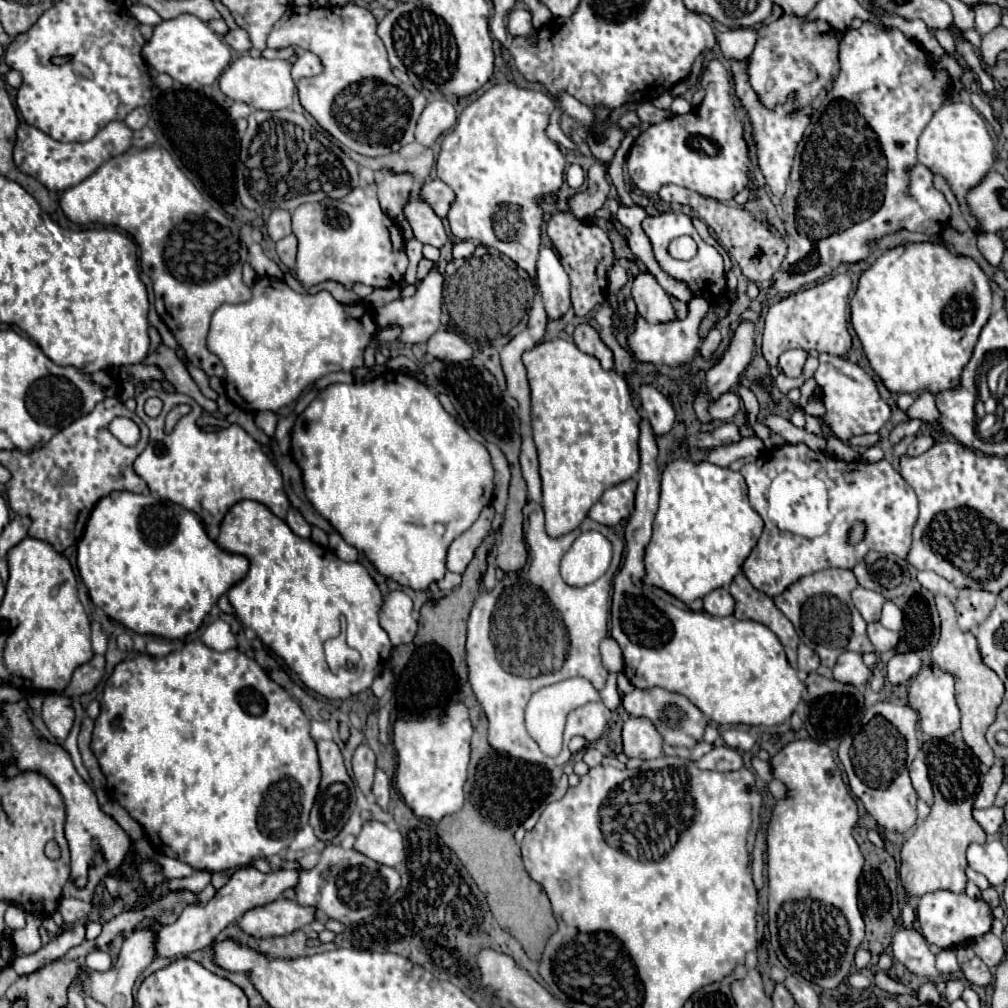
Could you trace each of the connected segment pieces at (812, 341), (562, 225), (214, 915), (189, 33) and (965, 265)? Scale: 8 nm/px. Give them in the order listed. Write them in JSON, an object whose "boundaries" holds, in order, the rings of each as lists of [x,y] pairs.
{"boundaries":[[[[846,273],[834,275],[824,283],[810,289],[796,291],[770,305],[766,313],[766,327],[762,339],[762,355],[770,367],[778,365],[778,357],[788,349],[804,349],[816,353],[828,353],[836,357],[848,357],[852,349],[852,337],[846,323],[846,305],[852,281]]],[[[554,213],[548,221],[548,237],[550,243],[556,247],[562,265],[570,277],[570,297],[572,307],[578,317],[588,315],[596,305],[600,305],[606,297],[606,283],[608,283],[608,271],[614,263],[612,243],[608,235],[590,221],[580,221],[570,213]]],[[[252,865],[236,869],[232,873],[232,877],[228,879],[228,883],[216,891],[214,899],[210,899],[206,905],[186,905],[184,911],[180,913],[180,917],[172,925],[164,925],[158,931],[158,941],[156,941],[158,955],[182,957],[192,951],[208,947],[222,929],[226,929],[230,923],[236,921],[236,917],[240,917],[242,913],[246,913],[252,907],[272,903],[282,895],[282,891],[296,887],[298,875],[300,875],[300,869],[290,869],[284,873],[262,873]]],[[[184,13],[174,19],[166,19],[154,27],[150,41],[142,49],[142,57],[148,65],[152,65],[154,71],[170,75],[172,79],[184,83],[186,88],[197,89],[212,85],[218,75],[228,67],[230,47],[204,21]]],[[[904,243],[884,251],[862,275],[858,289],[850,301],[850,321],[862,341],[864,353],[890,391],[944,391],[960,379],[962,367],[968,363],[972,349],[992,309],[992,289],[982,267],[966,257],[952,253],[942,243]]]]}

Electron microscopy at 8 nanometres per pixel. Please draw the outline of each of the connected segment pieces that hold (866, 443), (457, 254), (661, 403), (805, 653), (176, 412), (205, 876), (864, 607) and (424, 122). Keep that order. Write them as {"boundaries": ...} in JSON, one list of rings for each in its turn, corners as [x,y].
{"boundaries":[[[[874,433],[874,435],[860,435],[860,437],[852,437],[850,439],[850,445],[852,447],[872,447],[872,445],[876,445],[880,441],[880,435],[878,433]]],[[[460,241],[456,243],[452,250],[452,255],[454,259],[468,259],[472,253],[474,253],[476,245],[472,241]]],[[[642,383],[638,387],[638,401],[640,401],[640,407],[642,407],[644,415],[648,417],[656,435],[664,435],[672,429],[674,409],[656,387]]],[[[800,643],[798,645],[798,669],[800,671],[816,671],[820,665],[820,657],[816,655],[816,651],[812,651],[808,645]]],[[[181,404],[173,408],[166,416],[165,432],[171,433],[177,421],[185,414],[191,411],[191,407],[187,404]]],[[[196,871],[190,877],[182,877],[182,879],[174,879],[174,883],[168,883],[168,891],[178,891],[178,889],[188,889],[194,893],[200,893],[206,885],[210,883],[210,873],[208,871]]],[[[856,587],[852,591],[852,601],[854,601],[854,607],[860,611],[860,615],[864,617],[864,621],[878,621],[880,619],[880,609],[884,605],[884,597],[876,591],[870,591],[870,589],[864,589],[864,587]]],[[[446,99],[430,101],[420,115],[416,127],[416,141],[422,143],[424,147],[430,147],[438,139],[438,135],[448,131],[454,123],[456,123],[456,111],[450,101]]]]}

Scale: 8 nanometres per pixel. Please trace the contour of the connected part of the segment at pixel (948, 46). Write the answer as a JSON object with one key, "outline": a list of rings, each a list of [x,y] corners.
{"outline":[[[936,29],[936,31],[934,31],[934,37],[938,39],[938,43],[940,43],[948,53],[954,51],[954,43],[952,43],[950,31],[946,31],[946,29]]]}

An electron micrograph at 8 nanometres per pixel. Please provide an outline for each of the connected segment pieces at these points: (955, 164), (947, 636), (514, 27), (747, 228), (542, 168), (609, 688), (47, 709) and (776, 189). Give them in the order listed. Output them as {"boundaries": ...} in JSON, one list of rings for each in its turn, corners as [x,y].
{"boundaries":[[[[944,101],[944,105],[932,115],[928,127],[918,139],[918,163],[926,165],[932,173],[940,173],[946,177],[946,181],[950,183],[960,203],[960,209],[968,225],[976,231],[978,223],[968,213],[964,197],[968,189],[972,189],[976,183],[980,183],[980,179],[984,179],[984,175],[992,169],[992,163],[994,163],[994,143],[990,139],[990,133],[982,115],[970,103]]],[[[936,595],[936,605],[938,605],[940,619],[942,619],[942,633],[940,633],[938,645],[932,651],[932,659],[942,671],[952,673],[952,677],[956,679],[956,701],[958,701],[960,717],[962,717],[960,731],[962,731],[966,745],[976,753],[976,757],[986,767],[992,767],[996,757],[994,757],[992,747],[986,743],[986,731],[994,723],[996,711],[1004,699],[1004,683],[990,667],[984,667],[980,653],[978,653],[978,647],[976,647],[976,637],[972,633],[964,633],[958,627],[952,601],[948,597]]],[[[512,9],[508,13],[508,31],[512,37],[528,35],[532,31],[532,15],[528,9]]],[[[664,185],[658,191],[658,195],[666,203],[688,203],[692,209],[696,209],[698,217],[716,233],[720,245],[730,253],[732,261],[742,267],[748,279],[752,281],[772,281],[774,279],[776,271],[780,269],[786,257],[786,241],[770,225],[752,219],[748,211],[742,207],[728,207],[716,199],[702,197],[696,191],[690,191],[678,185]]],[[[514,83],[494,85],[462,111],[456,127],[444,137],[436,161],[438,179],[450,185],[456,193],[456,201],[447,215],[452,233],[458,239],[474,239],[484,247],[498,249],[500,253],[510,257],[520,269],[524,269],[532,281],[536,281],[540,229],[544,223],[540,199],[560,189],[566,169],[564,155],[544,131],[552,111],[554,99],[542,91],[520,89]]],[[[610,673],[608,679],[606,679],[606,687],[600,691],[602,703],[604,703],[610,711],[616,711],[616,709],[620,707],[620,703],[622,703],[620,693],[618,693],[618,687],[616,687],[616,677],[618,677],[616,673]]],[[[52,693],[46,695],[42,707],[42,719],[54,737],[66,739],[76,719],[72,699],[68,699],[66,695],[52,695]]],[[[732,61],[732,75],[734,75],[734,87],[736,87],[736,95],[740,97],[742,105],[748,109],[748,115],[752,119],[752,133],[756,137],[756,147],[758,147],[758,165],[766,177],[768,187],[772,189],[772,193],[776,197],[782,197],[786,191],[786,181],[790,175],[790,167],[792,167],[792,159],[796,153],[796,145],[802,139],[802,133],[808,125],[808,113],[810,109],[800,109],[798,113],[792,113],[792,101],[788,101],[784,107],[776,107],[774,111],[768,111],[760,105],[756,93],[752,91],[750,83],[748,83],[748,75],[746,75],[746,61]]]]}

